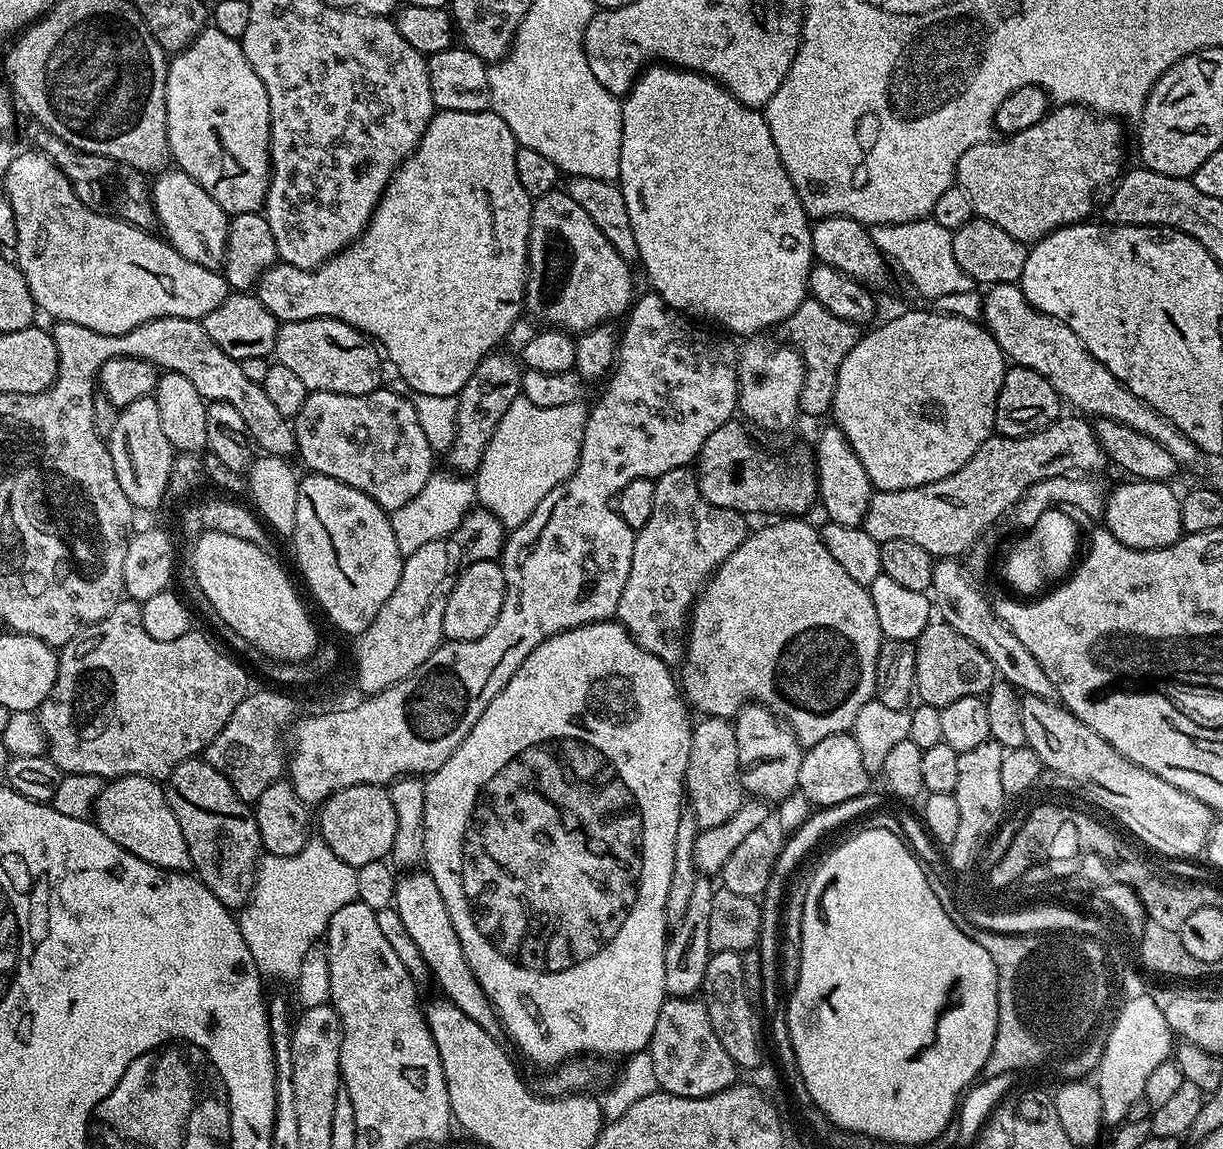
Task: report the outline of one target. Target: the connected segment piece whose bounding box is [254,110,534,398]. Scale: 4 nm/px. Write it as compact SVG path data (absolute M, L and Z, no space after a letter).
M437 111L426 126L415 152L392 175L392 180L386 186L364 233L315 270L295 268L289 264L266 269L256 283L254 295L260 299L262 306L266 306L266 310L270 310L270 314L274 314L278 322L298 322L310 318L330 318L346 322L379 345L387 363L389 360L400 371L401 378L409 384L412 392L459 397L482 358L486 358L489 352L499 349L507 341L508 331L516 325L525 311L524 285L528 282L528 239L534 200L526 194L526 190L522 190L522 182L518 182L518 169L514 166L517 147L514 134L510 134L510 126L502 122L497 112Z

